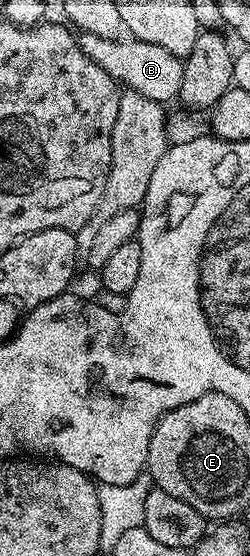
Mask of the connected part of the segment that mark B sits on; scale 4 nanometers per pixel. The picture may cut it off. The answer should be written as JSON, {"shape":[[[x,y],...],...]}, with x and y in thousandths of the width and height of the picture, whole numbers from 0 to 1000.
{"shape":[[[324,61],[316,74],[340,99],[380,108],[380,115],[412,122],[412,129],[428,129],[428,137],[444,137],[472,151],[496,151],[512,160],[556,165],[556,173],[588,173],[596,180],[648,187],[676,187],[676,182],[708,176],[740,113],[684,94],[668,94],[668,86],[636,86],[636,79],[588,79],[544,72],[500,76],[504,72],[360,61]]]}

